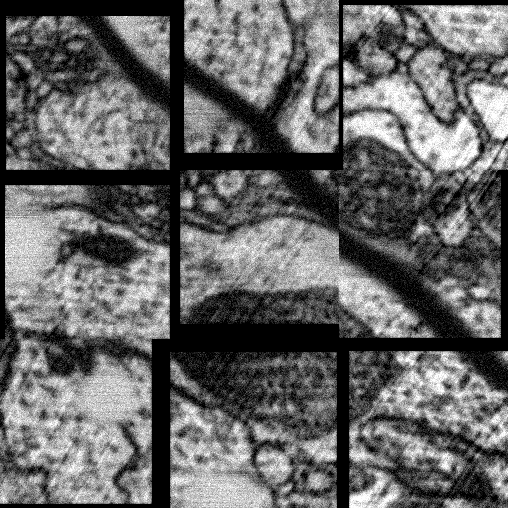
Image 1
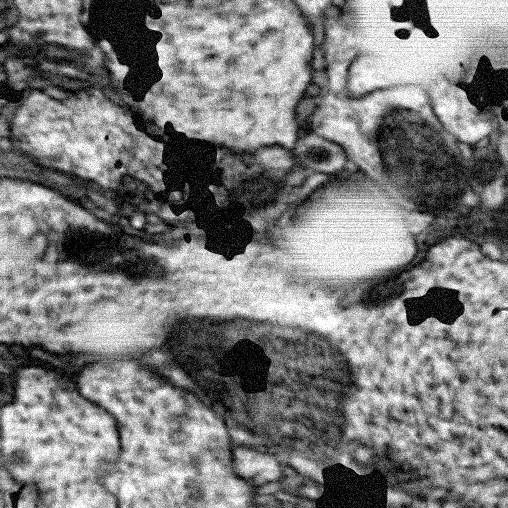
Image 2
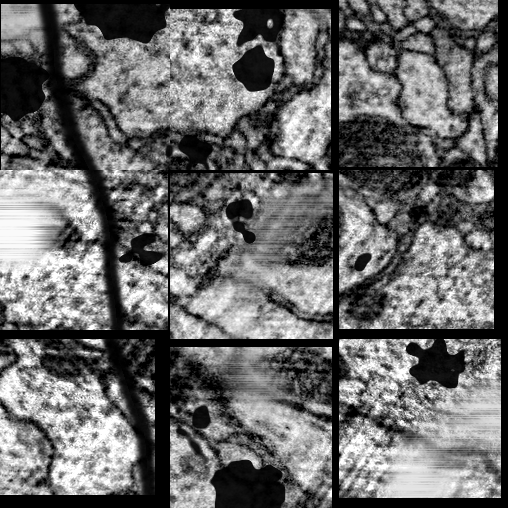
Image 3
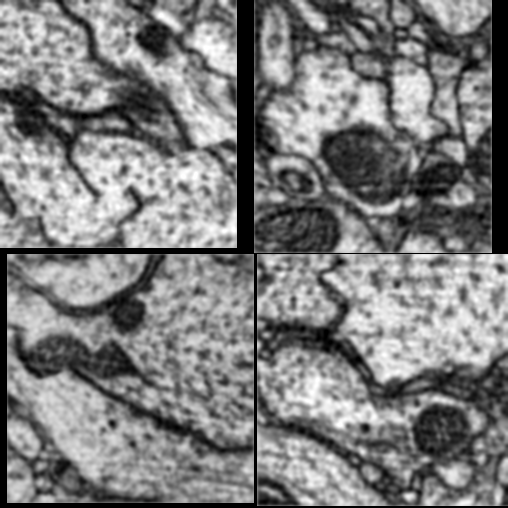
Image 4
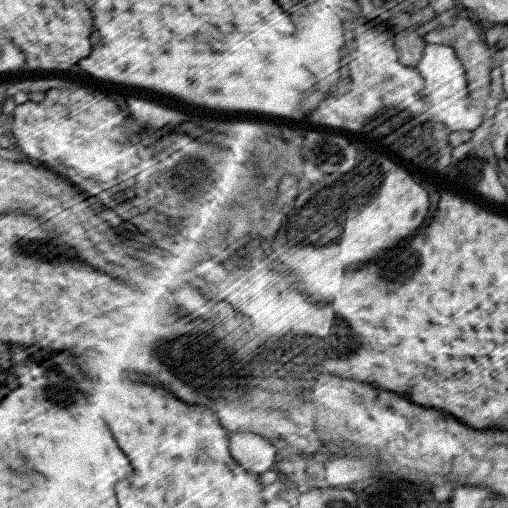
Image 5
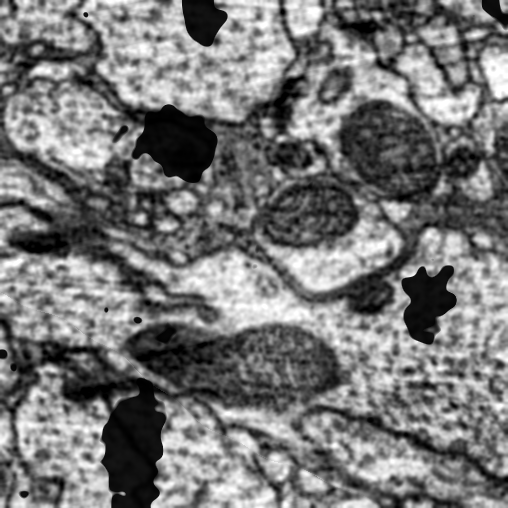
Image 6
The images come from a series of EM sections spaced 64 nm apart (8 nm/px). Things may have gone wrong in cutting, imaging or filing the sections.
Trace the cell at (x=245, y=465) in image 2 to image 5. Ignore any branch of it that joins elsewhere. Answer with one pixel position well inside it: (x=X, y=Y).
(x=251, y=450)

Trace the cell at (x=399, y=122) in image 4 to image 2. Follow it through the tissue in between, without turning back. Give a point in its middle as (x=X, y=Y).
(x=457, y=106)

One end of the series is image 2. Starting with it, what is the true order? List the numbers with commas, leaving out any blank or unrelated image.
2, 1, 6, 5, 3, 4

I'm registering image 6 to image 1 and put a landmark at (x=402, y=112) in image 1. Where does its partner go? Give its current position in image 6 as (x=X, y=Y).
(x=414, y=75)

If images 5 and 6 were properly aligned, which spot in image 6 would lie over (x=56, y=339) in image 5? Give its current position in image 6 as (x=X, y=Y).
(x=70, y=338)

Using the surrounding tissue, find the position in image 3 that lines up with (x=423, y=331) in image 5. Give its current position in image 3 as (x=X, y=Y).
(x=389, y=360)

